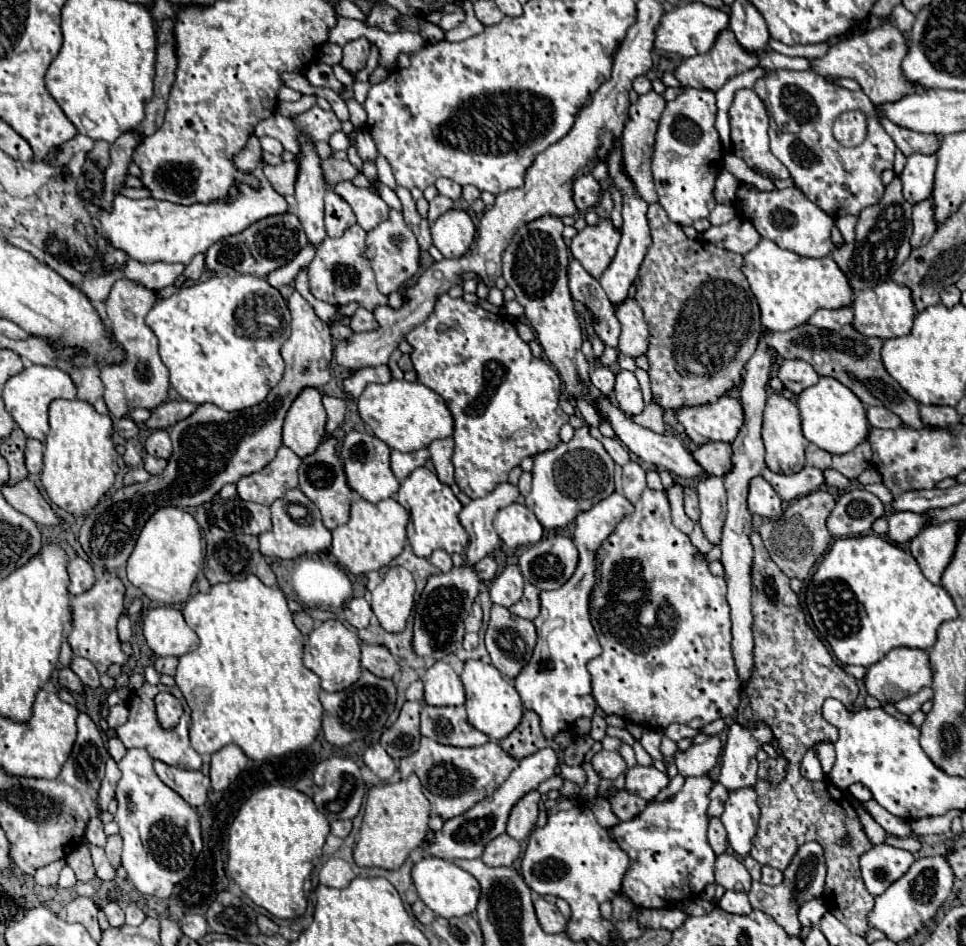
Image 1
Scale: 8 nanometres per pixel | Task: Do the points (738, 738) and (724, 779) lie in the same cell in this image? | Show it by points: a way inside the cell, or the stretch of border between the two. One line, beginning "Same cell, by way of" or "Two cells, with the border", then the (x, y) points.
Same cell, by way of (741, 748), (729, 759)

